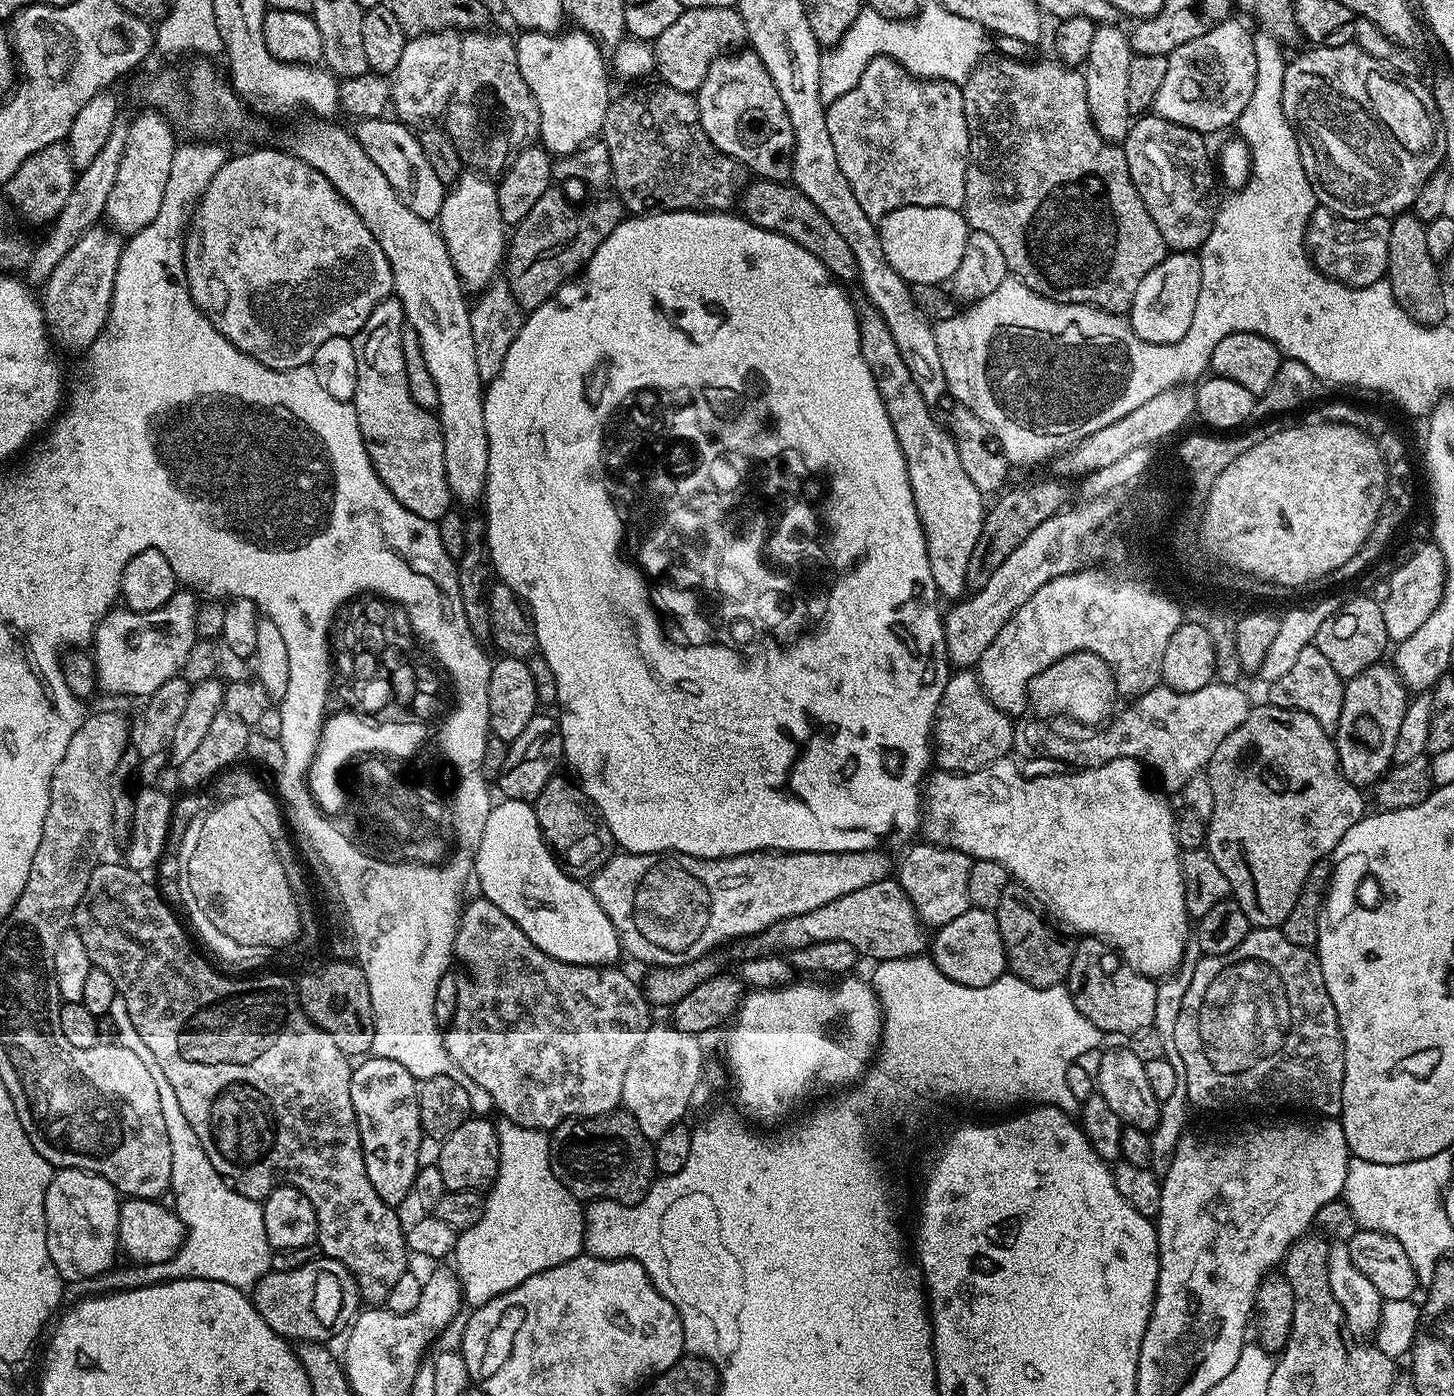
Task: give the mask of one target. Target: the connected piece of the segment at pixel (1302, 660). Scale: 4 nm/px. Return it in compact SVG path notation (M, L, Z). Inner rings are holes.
M1315 643L1308 644L1302 650L1298 650L1298 658L1294 658L1294 666L1290 666L1289 672L1282 674L1282 678L1271 681L1267 685L1267 703L1279 708L1293 708L1302 710L1322 726L1329 734L1335 733L1338 726L1338 718L1342 714L1342 698L1344 697L1345 681L1330 666L1330 662L1318 650Z

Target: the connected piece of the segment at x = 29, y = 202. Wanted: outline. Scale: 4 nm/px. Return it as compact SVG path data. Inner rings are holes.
M67 143L51 144L38 150L38 154L30 154L30 158L26 158L26 162L22 162L22 166L18 166L18 170L3 181L2 192L21 221L24 219L32 224L47 225L56 219L62 206L66 206L66 198L70 198L77 175L78 169L70 158Z

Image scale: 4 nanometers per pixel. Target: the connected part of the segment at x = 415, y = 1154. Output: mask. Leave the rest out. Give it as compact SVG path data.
M364 1058L352 1069L350 1102L354 1102L354 1114L370 1183L382 1202L400 1206L404 1199L412 1196L412 1187L422 1166L420 1143L426 1140L424 1129L420 1126L418 1082L410 1070L406 1070L406 1066L390 1058Z

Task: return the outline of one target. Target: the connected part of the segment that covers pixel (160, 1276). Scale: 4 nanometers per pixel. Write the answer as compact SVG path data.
M171 1090L160 1091L158 1106L162 1106L162 1118L166 1121L166 1138L170 1138L170 1197L172 1196L171 1203L174 1205L176 1216L184 1223L184 1241L178 1254L174 1254L174 1258L167 1260L165 1264L141 1263L139 1266L122 1269L119 1287L127 1290L143 1288L146 1284L165 1284L168 1280L209 1280L226 1282L226 1286L234 1286L241 1290L255 1288L260 1279L272 1271L271 1258L274 1253L266 1238L263 1203L246 1198L220 1176L218 1170L214 1170L210 1158L206 1158L206 1150L202 1150L198 1142L198 1134L194 1134L194 1126L186 1122L186 1114L182 1114L178 1097Z

